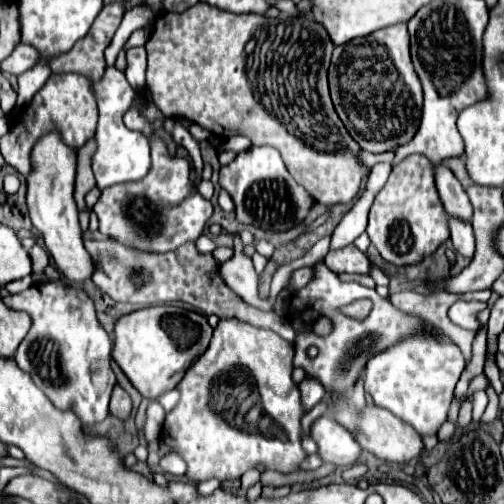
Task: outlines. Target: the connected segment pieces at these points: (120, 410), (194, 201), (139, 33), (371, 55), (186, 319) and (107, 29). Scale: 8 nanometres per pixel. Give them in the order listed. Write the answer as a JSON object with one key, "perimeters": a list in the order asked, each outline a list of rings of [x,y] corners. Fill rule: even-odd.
{"perimeters":[[[[116,386],[112,400],[110,400],[110,414],[116,416],[118,420],[126,420],[130,416],[130,412],[132,412],[130,396],[120,386]]],[[[130,108],[124,114],[124,124],[150,138],[152,168],[140,182],[114,184],[102,190],[102,196],[94,204],[94,212],[100,220],[100,232],[142,252],[168,252],[188,240],[196,240],[212,216],[213,205],[190,186],[190,164],[182,158],[168,156],[164,142],[154,136],[152,124],[144,120],[138,108]]],[[[136,30],[136,32],[132,32],[132,36],[126,40],[124,50],[130,50],[130,48],[134,48],[134,46],[144,46],[146,40],[148,40],[148,34],[146,34],[144,30]]],[[[406,24],[388,26],[384,30],[372,32],[366,38],[356,38],[348,44],[334,46],[328,82],[340,120],[364,150],[394,150],[402,144],[408,144],[416,134],[424,96],[410,60],[410,38]],[[382,78],[388,78],[388,82]]],[[[150,306],[120,316],[114,326],[114,350],[112,358],[128,376],[132,386],[148,400],[156,400],[160,394],[172,390],[182,380],[184,372],[204,354],[212,338],[212,326],[206,316],[176,306]],[[182,330],[198,332],[186,336]]],[[[112,2],[104,6],[100,16],[94,20],[88,36],[76,42],[70,52],[60,54],[50,62],[52,72],[78,72],[88,80],[100,80],[106,68],[104,48],[110,44],[122,16],[124,10],[120,4]]]]}

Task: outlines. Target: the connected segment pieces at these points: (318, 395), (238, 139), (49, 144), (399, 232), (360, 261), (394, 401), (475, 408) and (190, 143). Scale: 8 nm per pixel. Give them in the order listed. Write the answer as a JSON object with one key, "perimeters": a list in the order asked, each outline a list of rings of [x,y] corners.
{"perimeters":[[[[304,378],[304,382],[298,388],[300,388],[300,396],[302,396],[306,412],[312,410],[324,398],[324,388],[320,386],[320,382],[316,382],[312,378]]],[[[232,136],[232,138],[228,138],[222,146],[220,146],[220,152],[224,152],[224,150],[232,150],[232,152],[242,152],[242,150],[248,150],[252,144],[250,144],[250,140],[248,138],[244,138],[244,136]]],[[[50,132],[48,136],[42,136],[36,142],[36,148],[32,148],[32,172],[28,172],[28,214],[34,224],[34,228],[44,236],[46,248],[58,268],[72,280],[82,282],[92,276],[94,264],[90,254],[86,252],[82,244],[82,230],[78,224],[78,208],[74,202],[74,176],[76,176],[76,152],[56,136],[56,132]]],[[[410,154],[400,164],[394,166],[388,182],[376,194],[368,218],[370,242],[378,248],[380,256],[396,266],[406,266],[420,262],[424,256],[432,254],[440,244],[450,238],[448,214],[440,204],[436,192],[436,164],[422,154]]],[[[354,244],[340,248],[340,250],[330,250],[324,258],[324,264],[336,274],[340,274],[340,272],[368,274],[368,270],[370,270],[370,262],[368,262],[366,254],[362,254]]],[[[420,334],[420,336],[406,338],[404,342],[376,354],[364,370],[364,390],[374,398],[376,406],[390,410],[400,420],[414,426],[414,430],[420,436],[432,436],[440,430],[440,426],[448,418],[454,386],[456,386],[462,370],[464,370],[464,356],[462,356],[462,352],[456,344],[440,344],[432,336],[422,336]]],[[[474,392],[472,394],[472,422],[478,422],[482,412],[486,410],[486,404],[488,404],[488,396],[486,392]]],[[[167,118],[164,128],[178,145],[183,146],[188,151],[192,164],[194,164],[194,172],[196,172],[196,176],[200,176],[202,168],[204,168],[204,161],[200,152],[200,142],[196,142],[188,130],[175,119]]]]}

